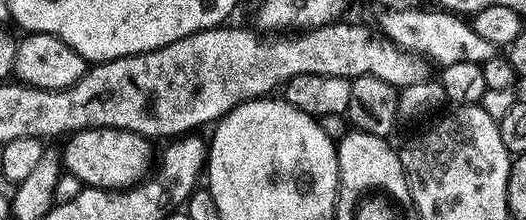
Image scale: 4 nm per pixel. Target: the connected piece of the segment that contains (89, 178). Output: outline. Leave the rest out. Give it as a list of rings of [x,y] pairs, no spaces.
[[[82,129],[71,134],[67,141],[68,147],[64,150],[65,168],[79,177],[84,187],[124,191],[141,184],[149,176],[150,141],[142,135],[121,129]]]

